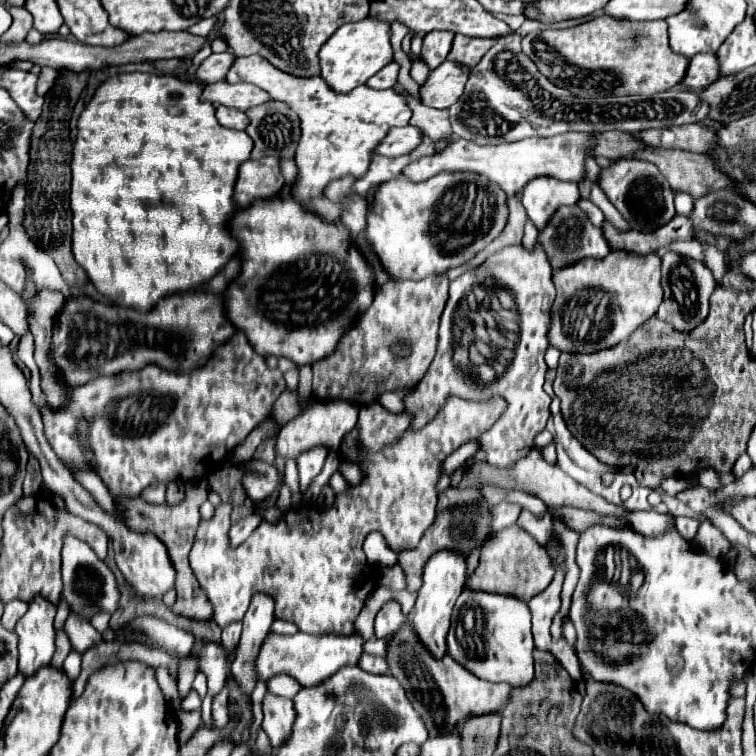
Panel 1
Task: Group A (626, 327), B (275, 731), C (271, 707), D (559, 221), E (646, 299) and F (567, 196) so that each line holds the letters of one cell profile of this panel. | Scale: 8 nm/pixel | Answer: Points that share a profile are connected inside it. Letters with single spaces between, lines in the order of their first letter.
A E
B C
D
F

